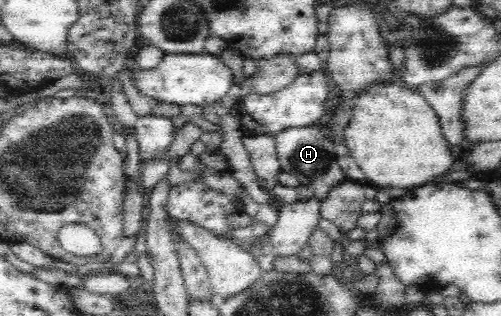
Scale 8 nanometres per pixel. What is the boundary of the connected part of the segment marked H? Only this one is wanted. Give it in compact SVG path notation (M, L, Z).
M316 126L289 127L278 131L273 138L282 172L296 176L301 185L313 190L318 200L324 200L332 188L345 181L346 176L337 163L332 140L324 136Z

